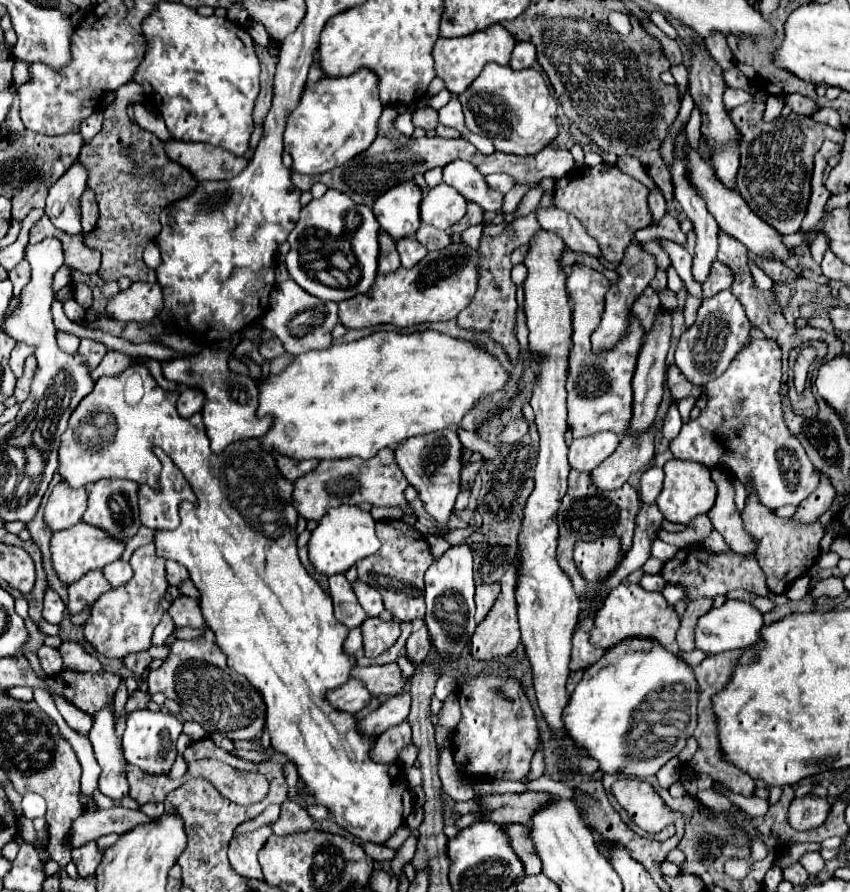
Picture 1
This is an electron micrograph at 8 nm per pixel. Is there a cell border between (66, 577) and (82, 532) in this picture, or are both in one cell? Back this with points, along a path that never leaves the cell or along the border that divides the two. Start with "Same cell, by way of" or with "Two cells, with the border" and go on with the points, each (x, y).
Same cell, by way of (75, 555)

